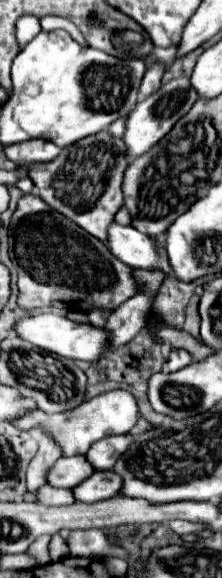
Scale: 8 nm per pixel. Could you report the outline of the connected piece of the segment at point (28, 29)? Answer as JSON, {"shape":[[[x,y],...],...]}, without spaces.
{"shape":[[[22,16],[16,24],[16,40],[20,46],[26,46],[38,32],[40,32],[40,18],[36,16]]]}

